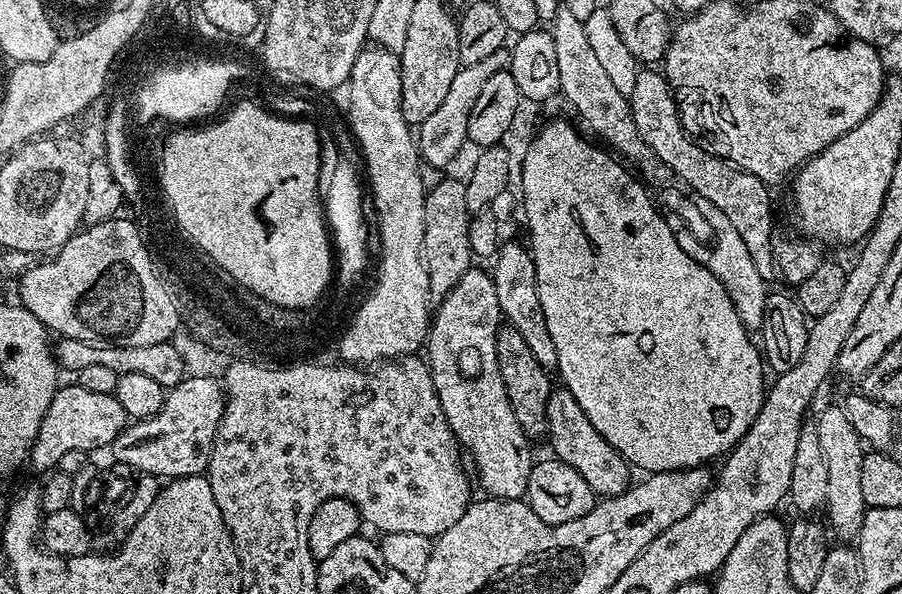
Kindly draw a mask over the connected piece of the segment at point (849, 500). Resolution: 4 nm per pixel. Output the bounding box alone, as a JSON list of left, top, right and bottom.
[814,406,866,541]

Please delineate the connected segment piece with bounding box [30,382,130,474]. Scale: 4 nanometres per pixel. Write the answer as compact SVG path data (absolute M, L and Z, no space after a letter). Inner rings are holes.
M72 382L65 388L64 385L57 387L46 418L32 443L30 464L40 474L44 474L55 469L58 458L62 458L62 454L67 454L70 450L91 453L92 448L107 449L129 420L126 410L122 410L122 402L118 402L114 394L90 394L90 390L86 390L78 382Z

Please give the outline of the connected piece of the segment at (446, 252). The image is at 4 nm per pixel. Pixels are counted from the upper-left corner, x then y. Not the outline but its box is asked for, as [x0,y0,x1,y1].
[424,178,473,298]

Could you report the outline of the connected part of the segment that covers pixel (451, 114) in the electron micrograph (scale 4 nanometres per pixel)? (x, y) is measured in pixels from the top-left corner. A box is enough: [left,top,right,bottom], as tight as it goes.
[415,47,509,170]

